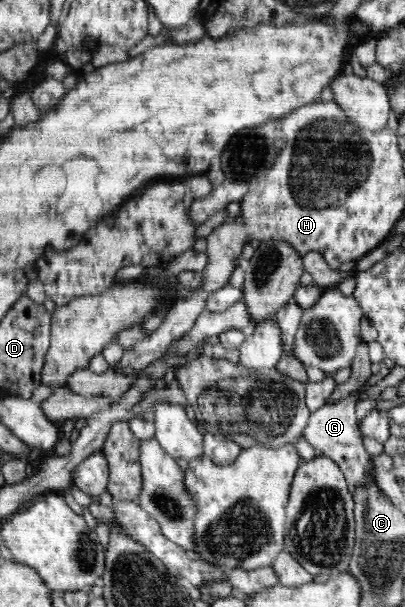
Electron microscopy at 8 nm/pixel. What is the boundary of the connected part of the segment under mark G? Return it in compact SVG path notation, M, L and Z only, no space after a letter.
M383 372L371 374L361 389L353 392L353 395L343 397L343 399L339 399L333 405L323 405L315 412L311 412L307 425L302 432L302 438L309 445L312 445L318 454L324 454L325 457L332 459L339 466L350 489L357 486L365 486L366 488L366 483L371 480L371 474L368 471L370 455L363 446L363 436L358 428L357 417L354 411L355 406L362 395L361 390L367 389L369 385L377 385L377 382L382 377Z

